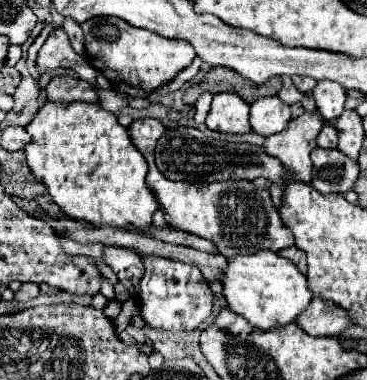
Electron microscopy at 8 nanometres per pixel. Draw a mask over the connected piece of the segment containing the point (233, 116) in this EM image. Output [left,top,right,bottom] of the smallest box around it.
[206,93,252,133]

